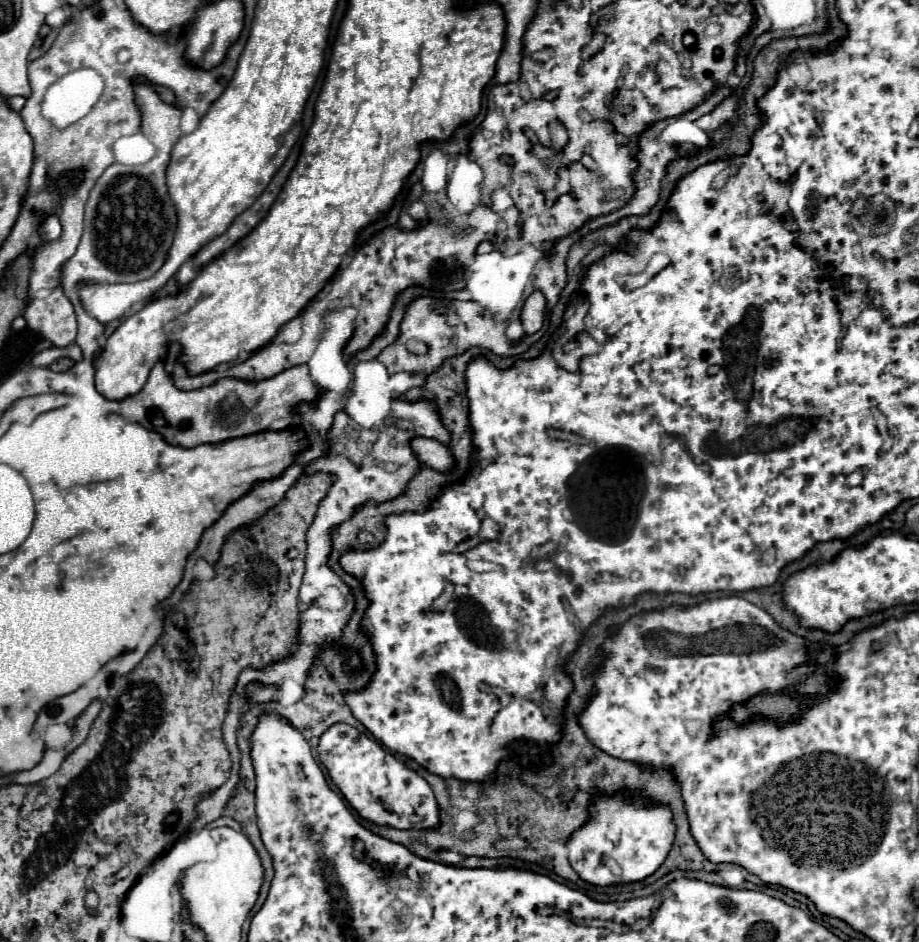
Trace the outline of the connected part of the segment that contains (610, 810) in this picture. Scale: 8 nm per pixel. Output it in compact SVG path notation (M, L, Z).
M619 788L613 794L595 790L589 796L587 822L567 840L571 868L589 884L627 884L651 876L667 858L675 840L675 818L669 804L645 800L633 790Z

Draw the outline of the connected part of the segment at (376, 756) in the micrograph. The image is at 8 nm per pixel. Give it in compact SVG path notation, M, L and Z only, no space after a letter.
M333 724L319 738L319 760L327 766L327 772L347 802L365 820L375 820L381 826L391 828L435 828L439 824L439 806L435 802L431 786L417 774L405 768L385 748L377 748L377 742L361 734L347 724Z

